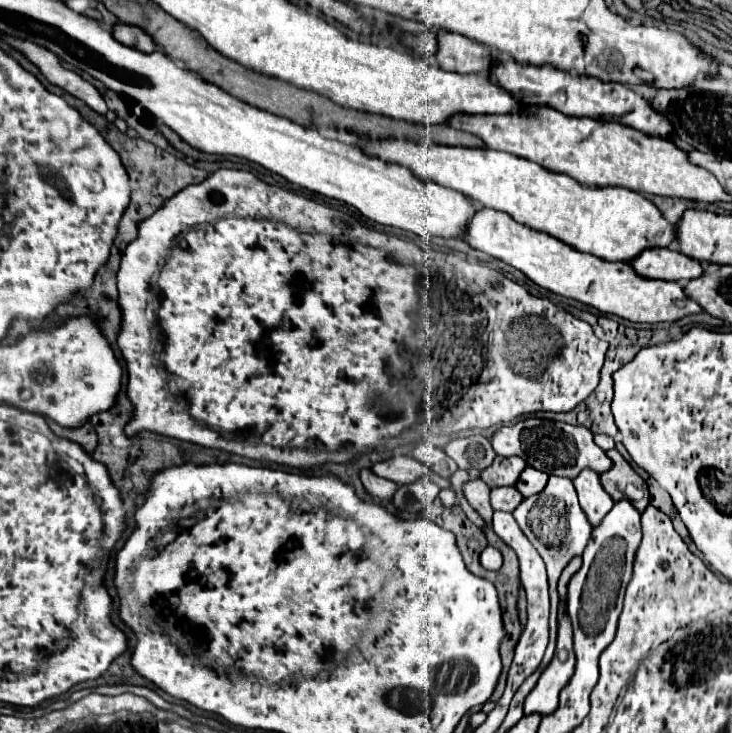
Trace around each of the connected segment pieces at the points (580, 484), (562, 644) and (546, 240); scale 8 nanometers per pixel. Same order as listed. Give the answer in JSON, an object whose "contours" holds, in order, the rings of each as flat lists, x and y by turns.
{"contours":[[[583,469,575,481,573,481,577,495,579,495,579,505,583,509,583,513,587,515,591,527,597,527,601,523,601,519,611,511,613,507,613,499,605,493,605,489,601,487,599,475,595,475,591,469]],[[575,557,575,559,565,567,565,571,563,571,563,575,561,575,561,579,559,579,559,617,557,617,557,621,559,621,559,633,557,633,557,647,555,647,555,655,553,655,551,663,543,669,543,673,541,673,541,677,539,677,539,681,537,681,537,685,533,687,533,691,531,691,531,693,527,695,527,699,525,699,525,715,531,715,531,713,549,715,549,713,553,713,553,711,557,709,557,703,559,703,559,691,569,683,569,679,571,679,571,675,573,675,573,671,575,671,573,629,571,629,569,615,567,615,567,585,569,585,571,577,579,571,581,565,583,565,583,561]],[[483,207,467,225,461,239,473,249,479,249,503,263,519,269,539,287,553,291,557,295,577,299,585,305,599,309,601,313,617,315,635,323,659,323,659,321,677,321,689,313,699,313,701,307,683,295,683,287,677,281,659,281,647,279,633,271,629,263,623,261,605,261,583,251,567,247,563,241,535,231,527,225,517,223,511,215]]]}

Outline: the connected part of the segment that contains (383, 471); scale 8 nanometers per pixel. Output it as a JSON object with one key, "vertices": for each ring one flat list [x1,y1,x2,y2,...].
{"vertices":[[393,457,389,461,375,463,371,471,397,485,409,485,421,479,429,469,423,467,423,463,419,463,415,457]]}

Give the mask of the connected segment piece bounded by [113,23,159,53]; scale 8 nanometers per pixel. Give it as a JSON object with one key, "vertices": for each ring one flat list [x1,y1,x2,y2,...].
{"vertices":[[119,23,113,27,113,35,119,43,125,43,129,47,135,47,143,53,153,53,157,51,157,43,151,39,151,35,147,35,141,27,135,27,135,25,125,25,125,23]]}

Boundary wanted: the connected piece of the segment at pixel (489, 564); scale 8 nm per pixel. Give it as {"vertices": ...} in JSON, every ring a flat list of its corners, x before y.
{"vertices":[[487,547,483,553,481,553,481,565,485,567,485,569,489,569,489,571,497,571,499,567,501,567,501,563,503,563,503,557,501,557,501,553,495,549,495,547]]}

